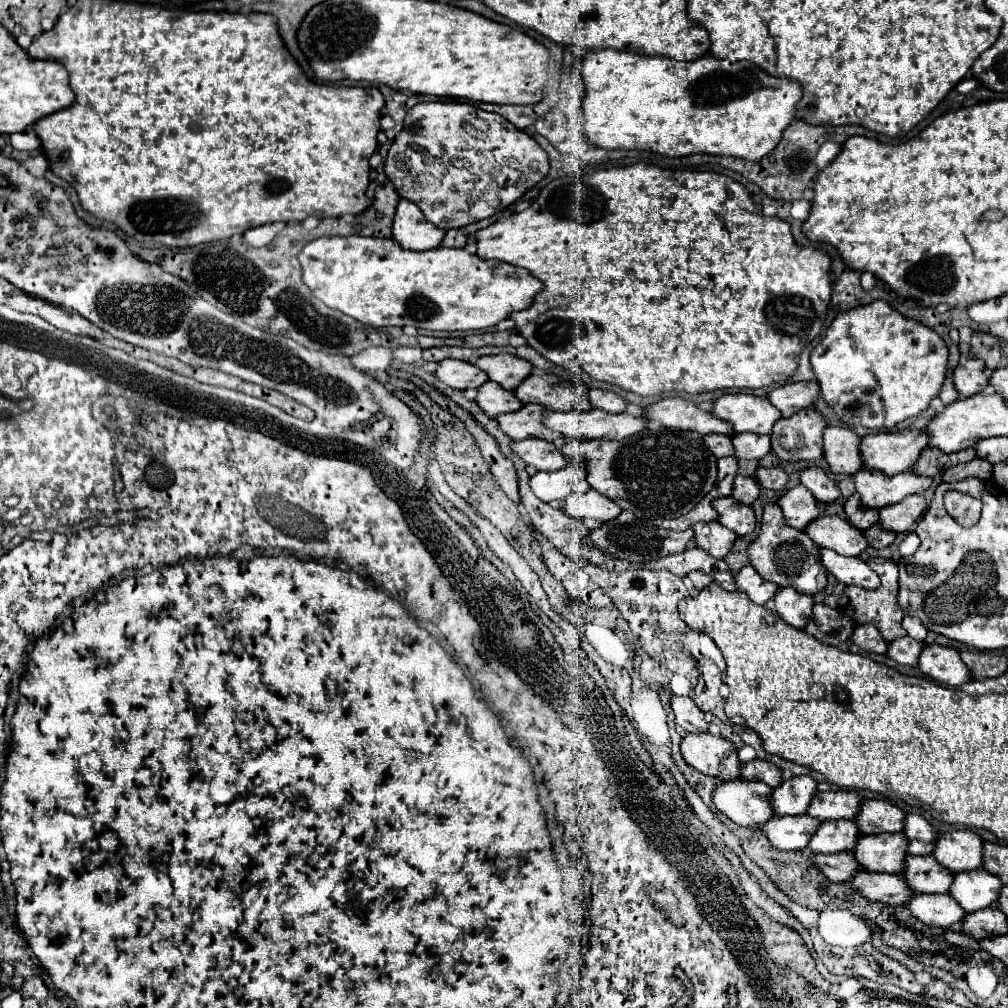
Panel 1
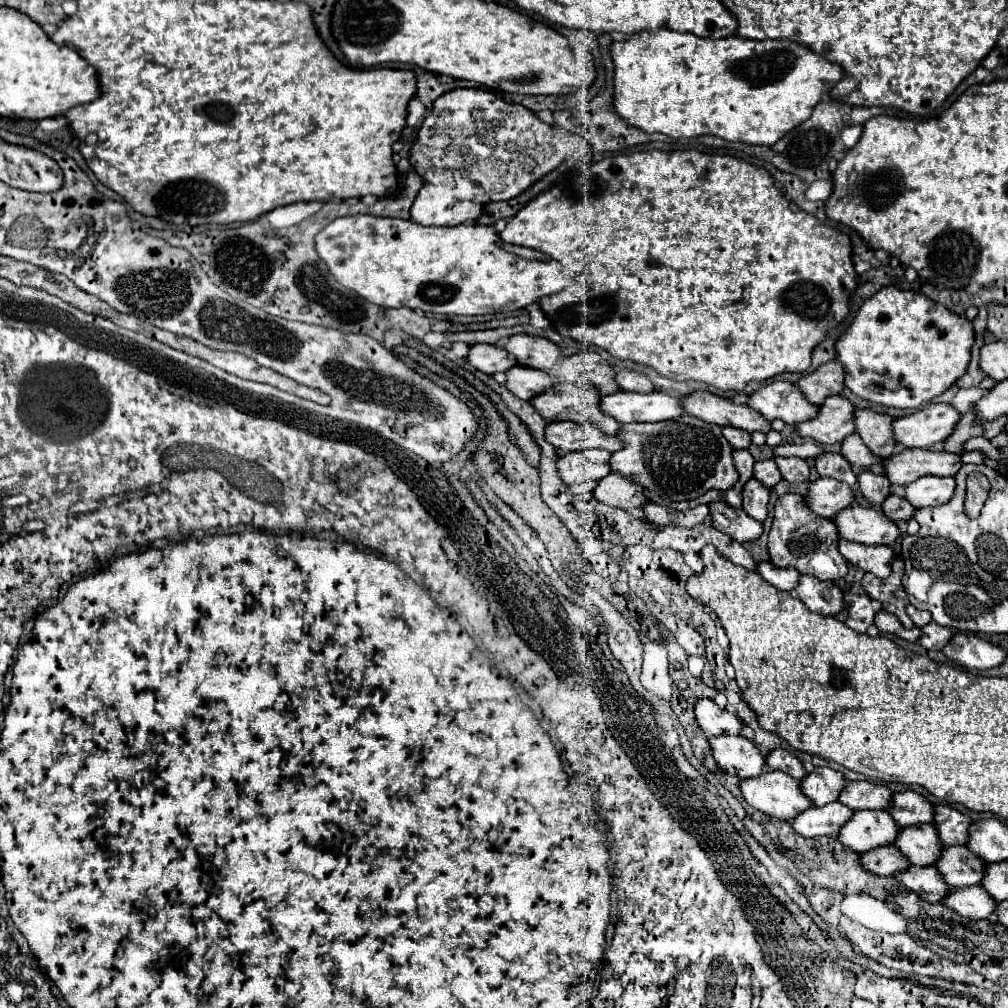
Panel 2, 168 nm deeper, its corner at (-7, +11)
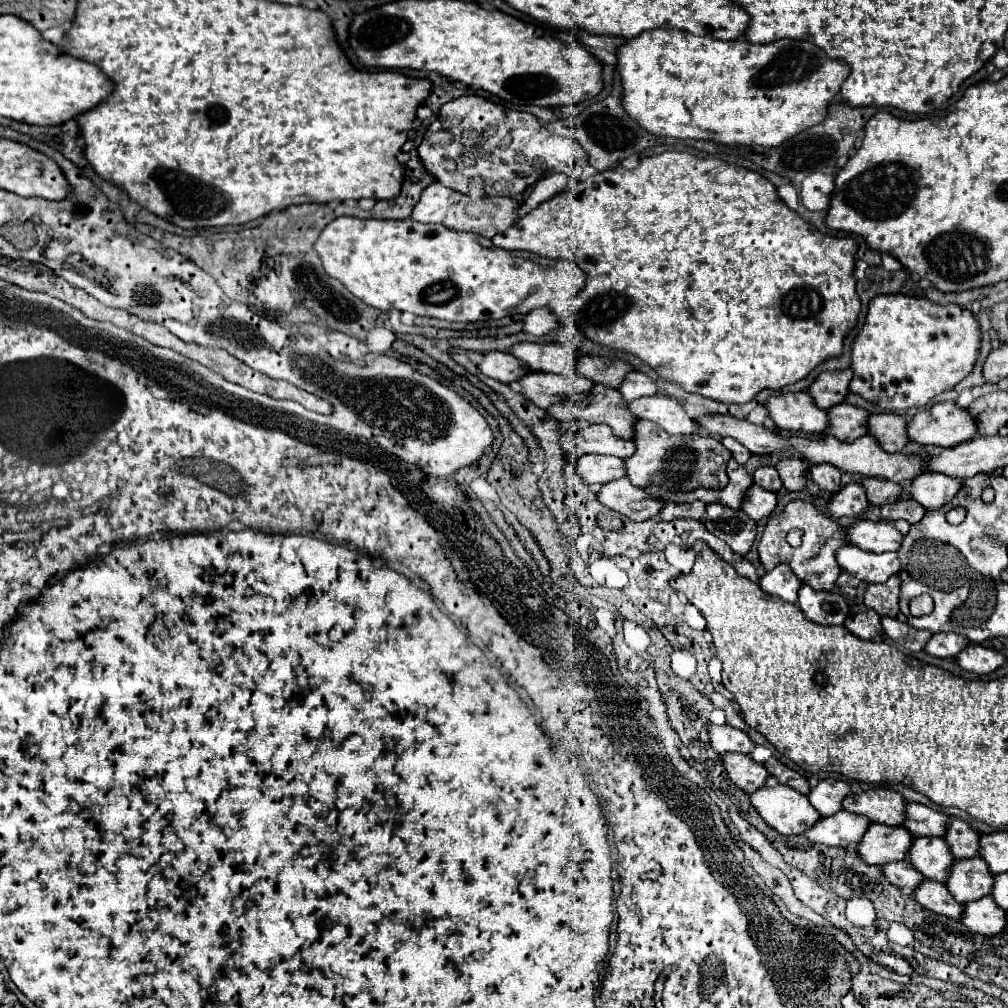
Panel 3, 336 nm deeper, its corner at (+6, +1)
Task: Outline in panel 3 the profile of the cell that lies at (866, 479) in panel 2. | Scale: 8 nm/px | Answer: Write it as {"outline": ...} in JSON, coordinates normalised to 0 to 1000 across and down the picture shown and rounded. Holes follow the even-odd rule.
{"outline":[[[856,474],[854,480],[860,488],[860,496],[864,502],[878,502],[878,500],[886,500],[892,496],[892,490],[894,490],[892,480],[886,480],[874,474]]]}

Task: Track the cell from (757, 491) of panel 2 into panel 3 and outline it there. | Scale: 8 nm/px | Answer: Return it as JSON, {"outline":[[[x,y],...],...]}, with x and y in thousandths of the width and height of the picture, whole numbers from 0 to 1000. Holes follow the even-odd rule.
{"outline":[[[745,482],[741,488],[739,488],[739,494],[735,498],[735,506],[745,514],[745,516],[755,516],[757,512],[763,512],[767,508],[771,500],[771,494],[767,488],[761,488],[761,486],[755,486],[753,482]]]}

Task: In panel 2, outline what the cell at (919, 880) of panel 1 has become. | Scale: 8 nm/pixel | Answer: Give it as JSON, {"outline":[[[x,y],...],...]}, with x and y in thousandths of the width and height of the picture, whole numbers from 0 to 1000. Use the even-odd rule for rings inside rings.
{"outline":[[[958,839],[938,841],[927,859],[942,881],[968,879],[974,875],[974,865],[978,865],[978,857],[974,857],[974,853],[970,853],[970,849]]]}

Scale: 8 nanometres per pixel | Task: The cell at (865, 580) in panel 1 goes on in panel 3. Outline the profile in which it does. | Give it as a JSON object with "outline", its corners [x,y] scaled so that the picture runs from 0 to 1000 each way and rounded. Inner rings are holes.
{"outline":[[[836,542],[830,546],[830,558],[832,562],[862,579],[872,579],[878,577],[882,571],[890,569],[892,558],[888,548],[878,548],[878,550],[862,550],[856,546],[850,546],[848,542]]]}

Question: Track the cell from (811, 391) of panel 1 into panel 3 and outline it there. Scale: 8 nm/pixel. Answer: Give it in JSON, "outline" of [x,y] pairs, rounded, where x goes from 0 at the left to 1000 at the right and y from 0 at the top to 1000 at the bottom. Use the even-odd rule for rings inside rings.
{"outline":[[[828,367],[828,369],[814,369],[813,375],[801,385],[801,391],[807,395],[807,399],[820,407],[822,403],[828,403],[832,399],[836,399],[836,395],[840,393],[840,383],[842,383],[842,375],[846,373],[846,369],[840,367]]]}

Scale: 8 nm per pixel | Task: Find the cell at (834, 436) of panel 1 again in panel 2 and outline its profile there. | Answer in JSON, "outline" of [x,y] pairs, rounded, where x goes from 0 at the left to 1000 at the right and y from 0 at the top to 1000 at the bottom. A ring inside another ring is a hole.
{"outline":[[[849,407],[847,421],[849,421],[849,431],[857,437],[857,440],[863,444],[865,450],[869,452],[883,452],[889,446],[887,433],[885,433],[885,419],[887,415],[877,409],[867,409],[867,407]]]}

